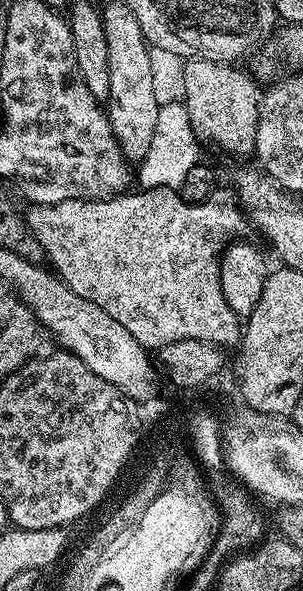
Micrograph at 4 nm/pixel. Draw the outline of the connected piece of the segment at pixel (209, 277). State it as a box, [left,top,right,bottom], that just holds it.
[25,188,245,350]

